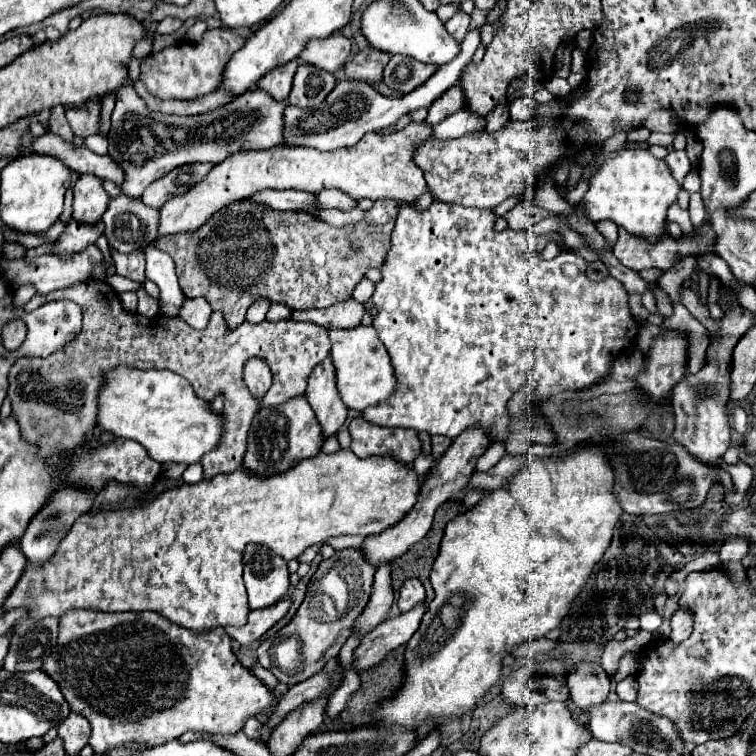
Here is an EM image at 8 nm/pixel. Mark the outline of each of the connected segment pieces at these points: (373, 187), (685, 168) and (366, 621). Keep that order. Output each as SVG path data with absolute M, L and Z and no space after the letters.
M412 121L402 131L392 135L366 133L358 145L336 149L336 151L318 151L310 147L286 147L278 145L274 149L234 153L226 161L214 165L206 179L202 179L186 195L174 197L160 209L160 227L158 235L194 231L218 209L248 197L250 193L262 189L298 189L308 193L318 193L322 189L342 189L358 199L394 199L400 205L414 205L422 193L428 191L422 171L416 167L412 155L414 145L422 143L432 135L432 127L422 121Z
M672 151L672 153L668 153L668 155L666 155L666 163L668 163L674 179L682 185L682 183L684 183L684 177L686 177L688 171L692 169L686 151Z
M384 563L374 575L374 589L372 589L370 603L366 605L364 613L358 617L354 631L360 631L362 635L370 633L378 623L386 619L392 601L394 601L394 593L390 587L390 565Z

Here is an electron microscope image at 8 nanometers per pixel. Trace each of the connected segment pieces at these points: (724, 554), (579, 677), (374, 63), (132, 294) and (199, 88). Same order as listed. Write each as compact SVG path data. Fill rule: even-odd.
M730 537L726 545L720 547L720 561L740 561L748 553L748 541L742 541L742 537Z
M574 671L568 675L570 697L578 711L588 711L590 705L598 705L608 699L610 693L610 679L606 673L600 675L586 675L582 671Z
M366 49L344 65L344 75L348 79L374 83L382 79L382 67L388 61L390 61L390 53L382 53L380 49Z
M126 291L124 293L118 294L122 306L128 312L136 312L137 309L137 295L135 291Z
M218 27L208 29L198 43L182 43L164 47L158 53L150 53L140 59L140 79L154 97L160 99L198 99L216 91L222 83L222 73L230 57L246 43L246 37L234 29Z

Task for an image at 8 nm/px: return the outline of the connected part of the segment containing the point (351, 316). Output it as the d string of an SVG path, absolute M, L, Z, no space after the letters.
M344 301L338 305L330 305L326 309L308 309L308 311L292 311L294 321L310 321L324 329L350 329L358 327L364 315L364 305L358 301Z

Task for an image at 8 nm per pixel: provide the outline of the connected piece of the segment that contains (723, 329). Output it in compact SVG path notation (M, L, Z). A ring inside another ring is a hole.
M690 287L680 289L680 301L708 329L712 343L708 347L706 365L698 373L688 375L682 383L674 387L672 393L672 409L676 415L674 439L680 445L684 445L686 451L696 459L714 461L720 455L724 455L726 449L730 447L730 423L728 423L730 415L726 411L728 411L728 395L730 395L728 369L732 363L732 349L736 347L740 337L754 325L754 313L744 307L736 307L730 309L722 319L714 319L710 311L700 303L696 291Z

